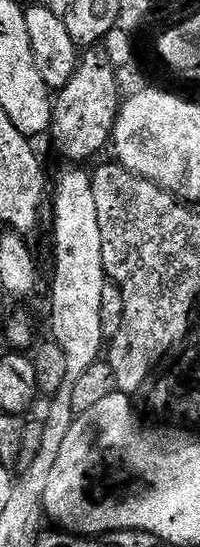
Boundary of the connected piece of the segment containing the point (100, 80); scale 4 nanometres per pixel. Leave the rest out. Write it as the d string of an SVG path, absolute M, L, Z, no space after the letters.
M103 46L85 48L80 52L80 61L76 63L74 74L64 88L55 93L52 105L52 126L50 137L56 143L56 148L65 156L68 162L88 162L95 152L100 152L109 147L112 131L120 113L122 95L120 96L120 80L118 69L110 62L110 54Z

